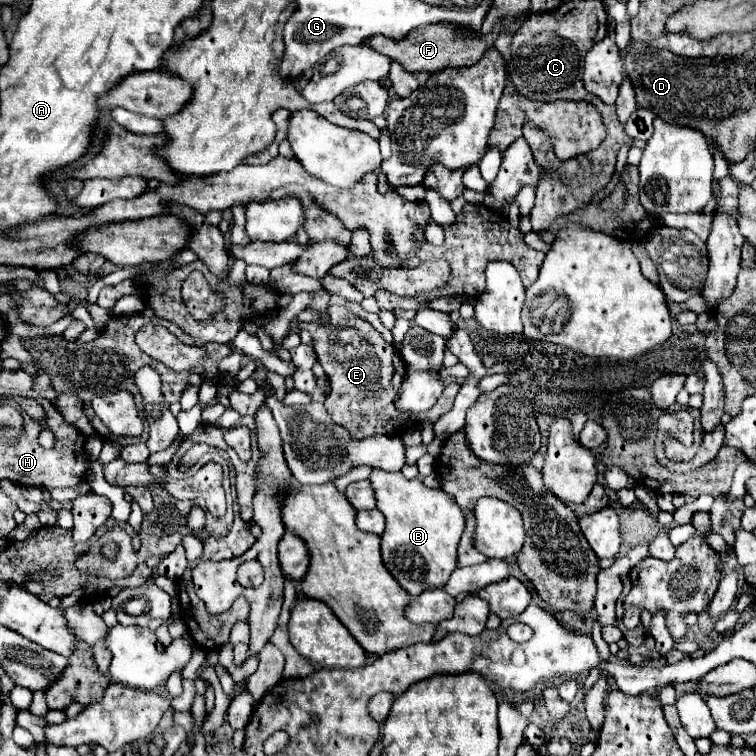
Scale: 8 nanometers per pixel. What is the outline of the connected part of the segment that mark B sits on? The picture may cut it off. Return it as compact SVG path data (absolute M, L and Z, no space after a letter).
M372 469L370 485L376 493L376 507L386 517L380 551L390 575L412 597L424 589L444 587L456 569L456 547L464 531L462 509L442 489L430 489L418 479L404 479L400 471L384 473L382 469Z

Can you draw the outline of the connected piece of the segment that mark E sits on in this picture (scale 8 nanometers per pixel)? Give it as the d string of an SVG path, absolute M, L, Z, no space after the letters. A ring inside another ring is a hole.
M346 307L344 309L328 309L330 325L300 325L308 329L314 339L314 351L320 365L330 379L330 395L324 401L324 407L336 425L344 425L352 439L364 439L374 435L402 435L406 429L420 423L434 423L444 413L448 413L454 405L454 397L460 391L460 383L452 381L438 403L418 415L408 415L396 409L398 385L406 373L406 365L398 353L398 349L384 341L382 333L376 331L370 323L354 317Z

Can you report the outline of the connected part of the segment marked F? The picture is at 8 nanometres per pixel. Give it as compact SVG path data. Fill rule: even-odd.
M424 25L424 27L408 33L408 37L404 37L404 41L392 41L390 37L378 37L376 35L368 43L378 53L388 55L390 59L398 61L408 71L430 71L430 73L434 73L434 71L440 71L444 67L474 65L484 55L484 51L488 51L492 47L492 37L472 33L472 37L464 37L464 41L460 41L460 37L456 37L456 33L452 33L452 25Z

